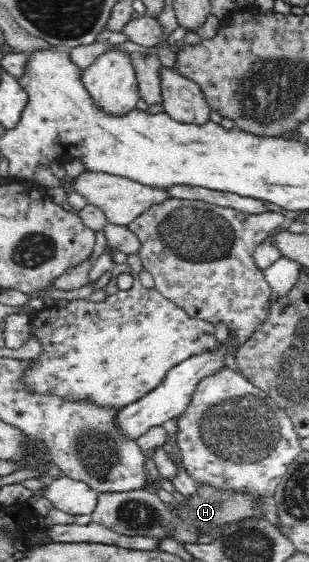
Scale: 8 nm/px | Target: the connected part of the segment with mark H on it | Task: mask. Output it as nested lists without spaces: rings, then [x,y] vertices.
[[[196,482],[196,492],[186,496],[185,501],[175,501],[174,505],[169,505],[162,501],[156,493],[150,493],[145,489],[130,492],[105,492],[99,493],[97,505],[91,517],[94,523],[106,526],[122,536],[150,537],[158,539],[158,542],[171,536],[182,546],[197,545],[202,536],[212,536],[213,541],[215,541],[222,536],[221,532],[228,525],[238,521],[265,519],[264,513],[262,513],[263,497],[248,488],[233,490],[222,486],[210,486],[205,482]]]

